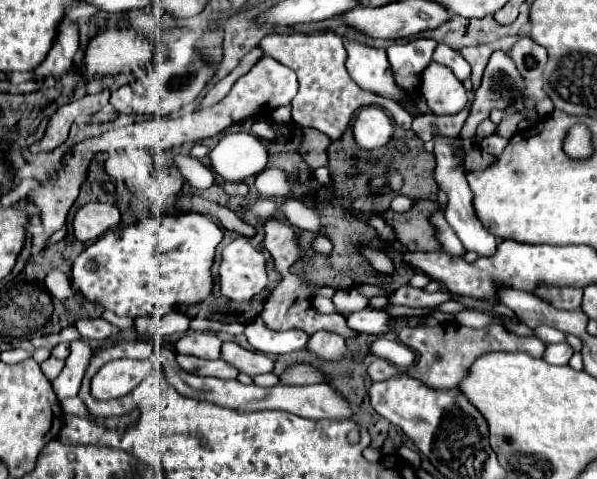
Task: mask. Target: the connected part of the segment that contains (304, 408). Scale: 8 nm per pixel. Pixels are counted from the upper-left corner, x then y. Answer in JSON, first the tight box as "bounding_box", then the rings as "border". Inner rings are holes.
{"bounding_box":[153,345,353,419],"border":[[[157,345],[155,353],[153,353],[153,361],[159,363],[163,367],[163,373],[167,375],[169,383],[183,393],[185,397],[197,399],[197,401],[209,401],[229,407],[229,409],[237,409],[237,411],[261,411],[261,409],[281,409],[281,411],[289,411],[293,415],[299,417],[307,417],[307,419],[351,419],[353,411],[349,401],[337,393],[331,385],[307,385],[307,387],[285,387],[285,385],[275,385],[275,387],[257,387],[257,385],[243,385],[237,379],[217,379],[217,377],[201,377],[201,375],[191,375],[183,369],[179,369],[179,365],[175,363],[175,353],[167,347]]]}

